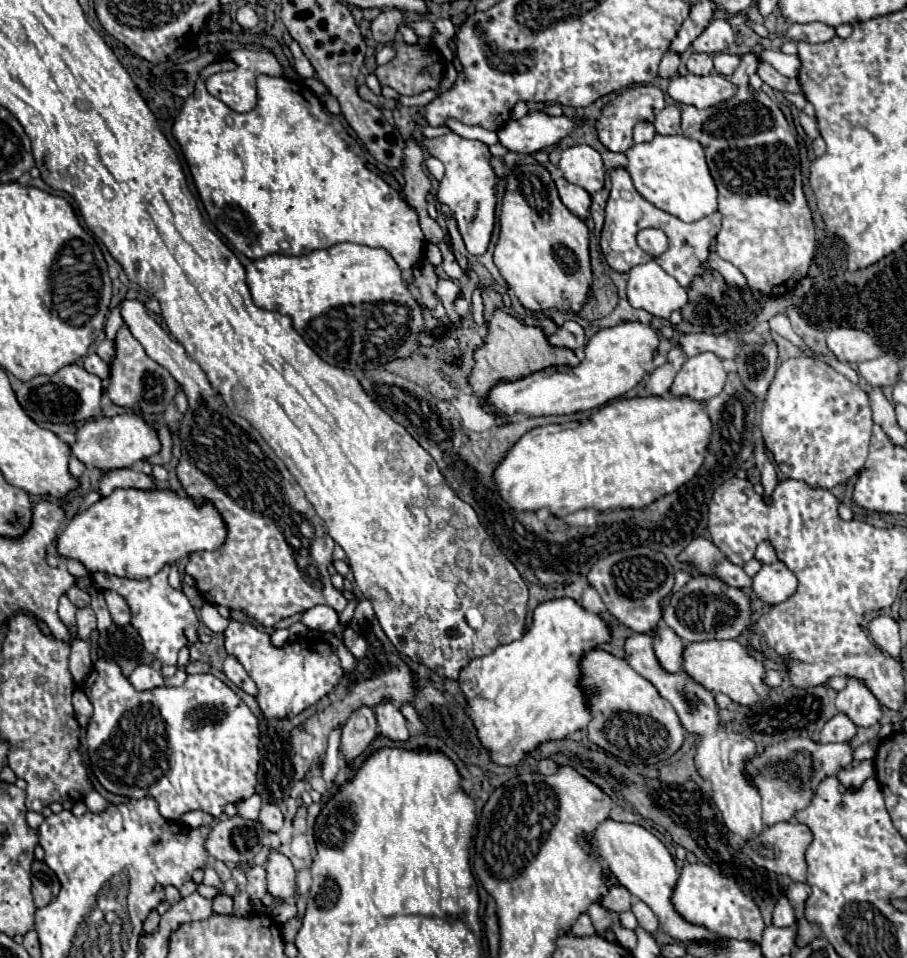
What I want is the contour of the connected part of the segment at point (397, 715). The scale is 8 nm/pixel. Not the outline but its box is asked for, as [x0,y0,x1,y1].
[376,703,410,741]

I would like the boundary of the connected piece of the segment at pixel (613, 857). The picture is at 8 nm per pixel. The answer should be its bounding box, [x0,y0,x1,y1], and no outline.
[594,819,718,941]

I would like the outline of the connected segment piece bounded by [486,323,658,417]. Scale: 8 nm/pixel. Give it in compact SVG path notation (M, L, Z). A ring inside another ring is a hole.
M620 323L610 329L600 329L586 343L586 357L576 367L548 367L516 381L498 381L486 395L486 403L498 415L570 415L592 411L608 401L622 397L644 375L644 365L652 361L658 347L658 333L644 323Z

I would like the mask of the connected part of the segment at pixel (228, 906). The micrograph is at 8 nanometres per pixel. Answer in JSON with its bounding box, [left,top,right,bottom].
[213,895,233,914]

